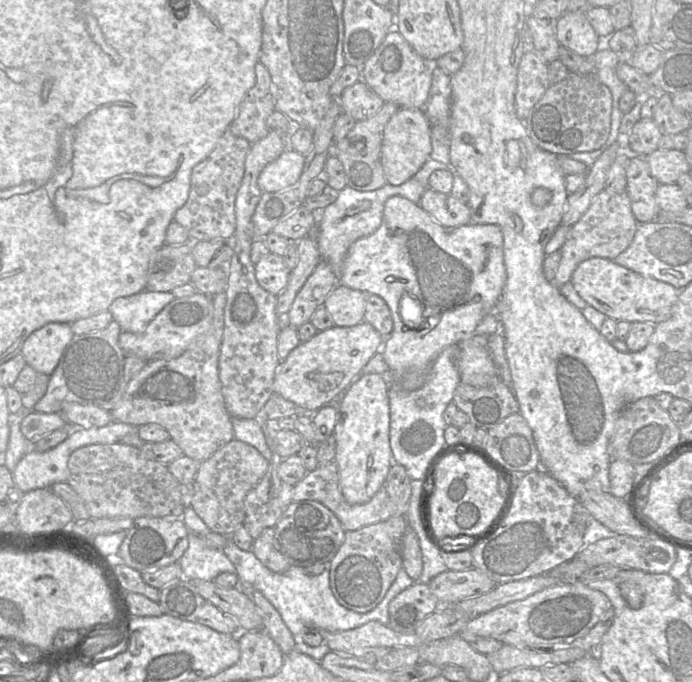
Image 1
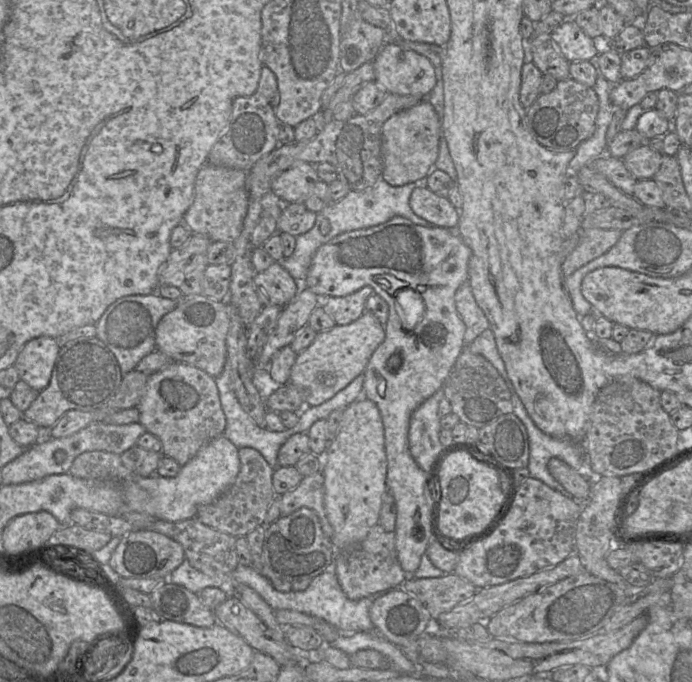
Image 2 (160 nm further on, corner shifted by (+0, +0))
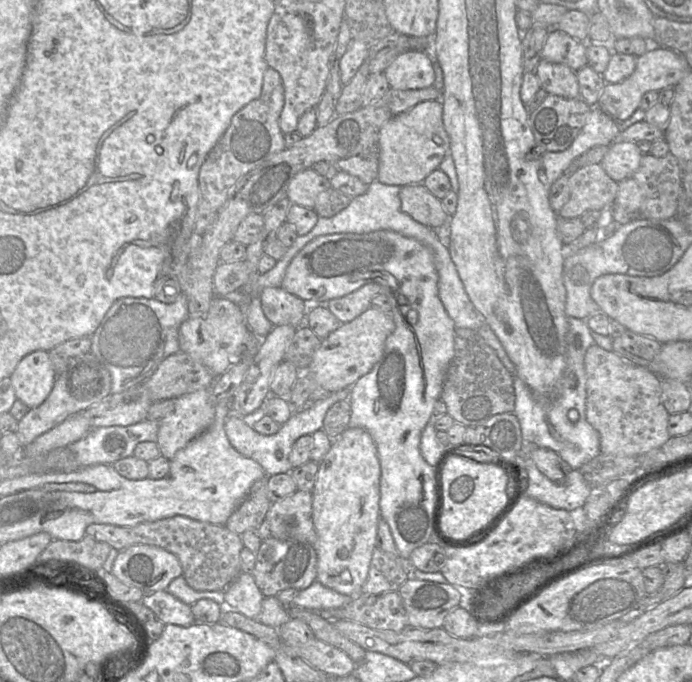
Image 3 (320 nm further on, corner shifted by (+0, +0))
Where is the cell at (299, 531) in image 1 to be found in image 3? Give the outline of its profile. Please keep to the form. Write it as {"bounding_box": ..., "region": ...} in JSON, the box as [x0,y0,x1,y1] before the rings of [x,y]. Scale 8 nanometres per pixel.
{"bounding_box":[252,536,317,597],"region":[[[270,536],[261,542],[256,552],[252,575],[264,597],[276,596],[288,588],[304,590],[317,580],[316,550],[309,543],[282,541]]]}

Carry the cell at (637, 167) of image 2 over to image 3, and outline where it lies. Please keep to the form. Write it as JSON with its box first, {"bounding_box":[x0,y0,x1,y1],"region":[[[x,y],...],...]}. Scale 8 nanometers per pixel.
{"bounding_box":[600,140,642,182],"region":[[[615,140],[600,164],[610,178],[619,182],[633,176],[641,157],[642,153],[635,142]]]}

